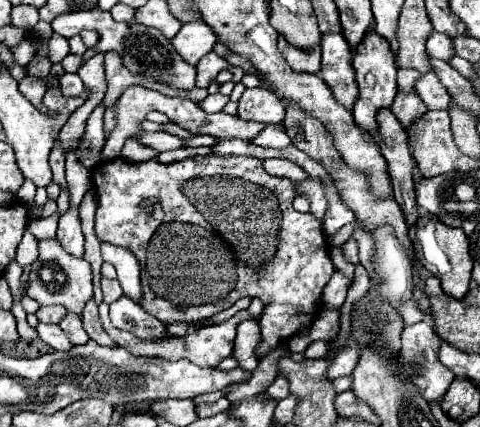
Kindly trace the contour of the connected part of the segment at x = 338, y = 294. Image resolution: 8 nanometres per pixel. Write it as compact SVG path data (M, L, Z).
M335 272L333 278L329 280L329 284L323 290L321 304L325 308L339 308L345 302L345 296L347 296L349 286L351 286L351 280L343 272Z

